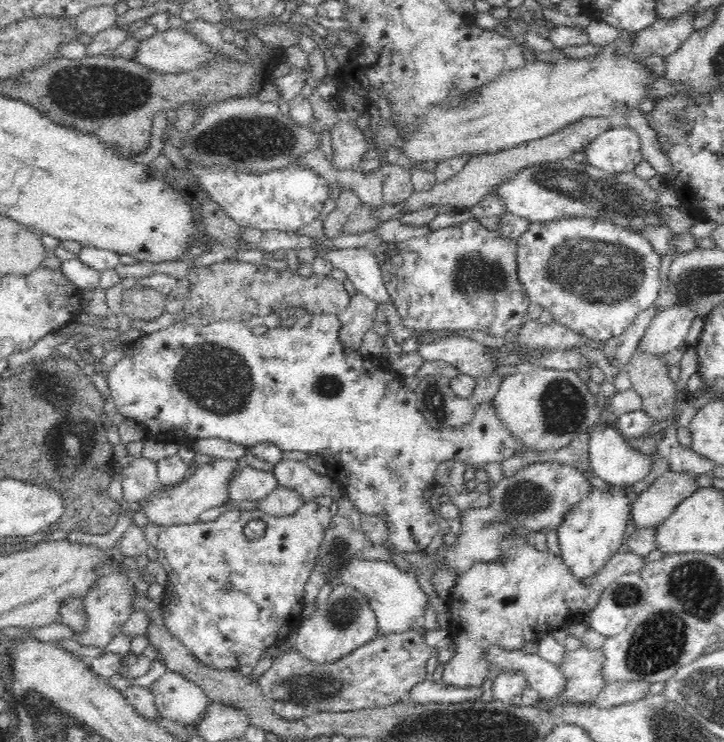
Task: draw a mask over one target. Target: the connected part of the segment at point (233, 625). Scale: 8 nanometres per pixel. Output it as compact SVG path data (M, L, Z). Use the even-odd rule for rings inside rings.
M316 501L307 502L307 504L294 514L294 517L278 517L266 514L260 509L256 510L238 510L228 509L225 514L222 514L214 522L201 522L197 521L192 524L182 524L178 526L166 525L160 528L160 542L157 546L158 562L161 563L163 568L168 574L168 584L164 587L164 592L160 601L163 623L167 628L167 632L178 640L183 646L186 646L200 662L206 666L213 668L215 671L238 670L240 666L252 666L256 668L260 659L271 648L272 645L276 646L279 642L286 641L288 636L292 633L294 628L299 626L302 621L302 611L304 608L304 592L306 592L306 582L310 580L310 572L314 572L316 564L318 564L318 550L322 543L326 530L333 522L330 508L320 506ZM253 520L262 520L266 523L267 527L264 536L260 539L249 540L244 534L244 527Z

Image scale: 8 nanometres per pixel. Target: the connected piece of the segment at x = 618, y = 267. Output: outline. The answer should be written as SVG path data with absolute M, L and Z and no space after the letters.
M591 218L532 222L530 230L524 232L517 243L518 275L531 303L552 312L554 321L565 324L599 344L620 336L641 312L657 304L661 288L661 256L644 235L633 230Z

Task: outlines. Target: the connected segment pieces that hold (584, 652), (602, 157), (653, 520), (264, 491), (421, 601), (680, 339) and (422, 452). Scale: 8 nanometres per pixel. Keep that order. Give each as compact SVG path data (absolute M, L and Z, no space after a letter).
M580 647L576 651L566 653L566 662L560 664L568 677L566 694L562 703L589 704L604 692L608 686L606 681L606 655L601 649Z
M634 127L610 129L588 144L586 162L608 173L633 172L642 162L640 133Z
M668 470L644 490L631 506L637 528L652 528L664 523L674 510L693 496L700 486L690 471Z
M249 465L242 468L233 478L230 484L231 499L233 501L264 501L274 495L276 488L280 486L273 471L257 470Z
M351 561L334 584L348 584L370 599L371 610L377 616L377 624L386 635L412 631L416 620L424 618L429 595L422 591L415 576L408 576L394 563L382 561Z
M674 305L660 311L650 322L650 328L640 340L638 348L659 355L674 348L683 348L692 322L698 317L698 313L689 305Z
M306 314L300 317L294 325L286 328L275 327L268 329L262 335L256 336L252 328L244 320L227 320L213 322L208 325L193 325L186 321L178 320L172 326L164 330L146 334L134 341L127 343L123 350L122 358L116 362L113 368L107 372L107 382L114 399L114 406L120 414L128 419L135 420L147 433L148 438L160 440L172 440L180 436L190 438L222 438L247 448L260 443L272 443L286 450L289 454L294 451L307 452L319 455L326 465L326 474L340 482L344 487L346 496L353 502L359 513L372 514L373 516L385 516L389 529L389 541L395 549L403 553L424 551L432 542L432 539L440 533L440 524L436 522L438 514L431 510L435 503L433 500L424 500L423 491L433 486L435 472L448 460L457 460L467 464L468 468L478 468L492 462L504 462L512 458L518 452L528 452L528 447L500 419L497 408L492 401L482 401L473 407L473 416L461 427L436 428L426 422L425 416L418 410L415 391L404 386L405 378L397 374L390 364L385 365L382 355L372 355L372 358L364 358L358 351L346 351L339 339L341 322L335 315Z

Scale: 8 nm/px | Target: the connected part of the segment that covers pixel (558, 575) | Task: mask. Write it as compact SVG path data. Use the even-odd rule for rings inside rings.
M508 536L507 542L505 544L505 548L503 549L505 552L505 563L479 563L476 564L469 572L466 572L460 579L457 580L456 584L450 590L450 595L445 600L446 606L449 608L451 612L451 618L448 625L448 630L451 632L452 636L456 638L456 643L458 646L458 653L446 666L444 666L444 670L442 672L442 682L454 685L460 688L466 687L477 687L481 684L484 684L484 680L488 678L488 674L490 674L490 670L493 668L493 661L490 660L490 652L495 648L500 648L507 652L515 652L522 651L524 648L524 644L526 642L540 642L540 640L546 636L547 634L551 634L552 630L558 630L561 626L576 624L582 622L585 616L588 615L588 612L592 610L596 604L599 602L599 596L606 587L610 584L614 583L618 580L619 577L628 575L628 574L641 574L646 566L649 564L648 560L644 558L644 556L639 556L638 554L634 554L630 550L622 550L618 552L614 557L610 564L607 565L607 568L601 573L601 576L594 581L593 584L590 584L590 587L586 587L583 584L580 584L580 581L576 580L576 577L570 573L570 569L566 567L566 564L563 562L562 558L554 557L554 554L547 551L539 551L535 548L533 544L530 544L529 547L526 544L523 544L522 540L519 540L519 536Z

